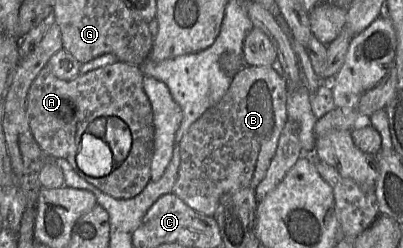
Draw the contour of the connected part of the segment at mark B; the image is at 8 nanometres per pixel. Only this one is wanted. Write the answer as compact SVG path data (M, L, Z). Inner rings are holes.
M246 66L241 69L233 78L230 86L222 99L213 107L209 108L197 121L195 121L183 136L180 142L180 165L176 182L173 187L173 194L178 196L184 203L197 212L207 216L213 216L219 202L219 198L224 193L234 193L243 188L255 190L257 185L264 178L270 162L276 152L280 134L288 120L287 109L287 79L278 74L271 66Z

